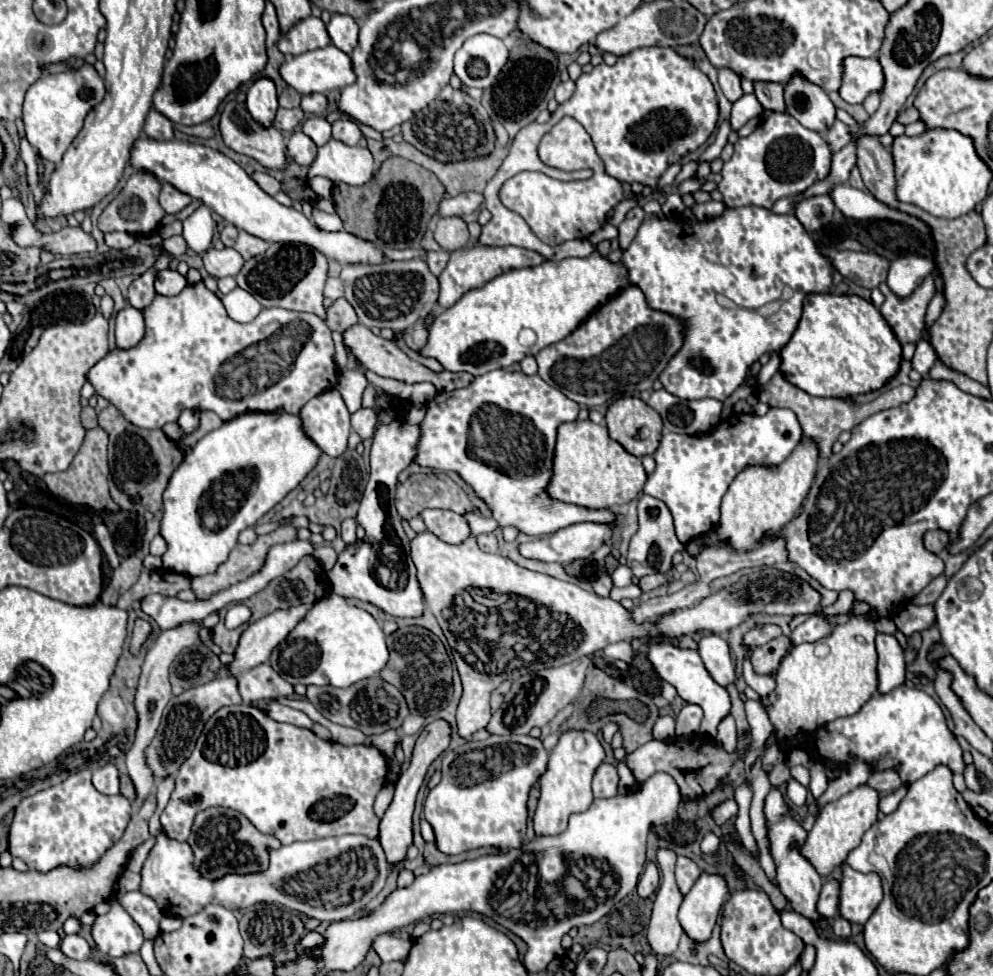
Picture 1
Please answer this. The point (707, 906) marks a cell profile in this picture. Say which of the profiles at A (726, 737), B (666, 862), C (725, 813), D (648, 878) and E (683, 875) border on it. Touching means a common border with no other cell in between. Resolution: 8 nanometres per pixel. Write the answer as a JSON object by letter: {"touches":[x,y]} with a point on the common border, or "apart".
{"A":"apart","B":{"touches":[677,915]},"C":"apart","D":"apart","E":{"touches":[693,884]}}

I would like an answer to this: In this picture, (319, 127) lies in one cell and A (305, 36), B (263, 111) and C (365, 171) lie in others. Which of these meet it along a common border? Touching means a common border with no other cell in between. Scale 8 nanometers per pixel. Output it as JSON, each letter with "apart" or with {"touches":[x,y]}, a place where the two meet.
{"A":"apart","B":"apart","C":{"touches":[325,143]}}

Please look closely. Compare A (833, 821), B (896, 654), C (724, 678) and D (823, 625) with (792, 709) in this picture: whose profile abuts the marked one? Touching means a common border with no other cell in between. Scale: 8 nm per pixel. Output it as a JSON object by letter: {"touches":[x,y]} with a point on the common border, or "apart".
{"A":"apart","B":{"touches":[876,662]},"C":"apart","D":{"touches":[820,638]}}

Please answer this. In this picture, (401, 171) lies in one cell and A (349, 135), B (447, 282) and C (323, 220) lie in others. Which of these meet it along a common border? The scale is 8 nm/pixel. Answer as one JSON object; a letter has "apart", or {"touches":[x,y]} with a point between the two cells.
{"A":"apart","B":"apart","C":{"touches":[340,219]}}

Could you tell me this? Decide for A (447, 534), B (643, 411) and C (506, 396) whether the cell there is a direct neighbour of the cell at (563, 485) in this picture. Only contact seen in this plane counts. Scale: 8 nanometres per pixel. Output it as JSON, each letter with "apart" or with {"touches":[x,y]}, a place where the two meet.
{"A":"apart","B":{"touches":[619,443]},"C":{"touches":[551,475]}}

